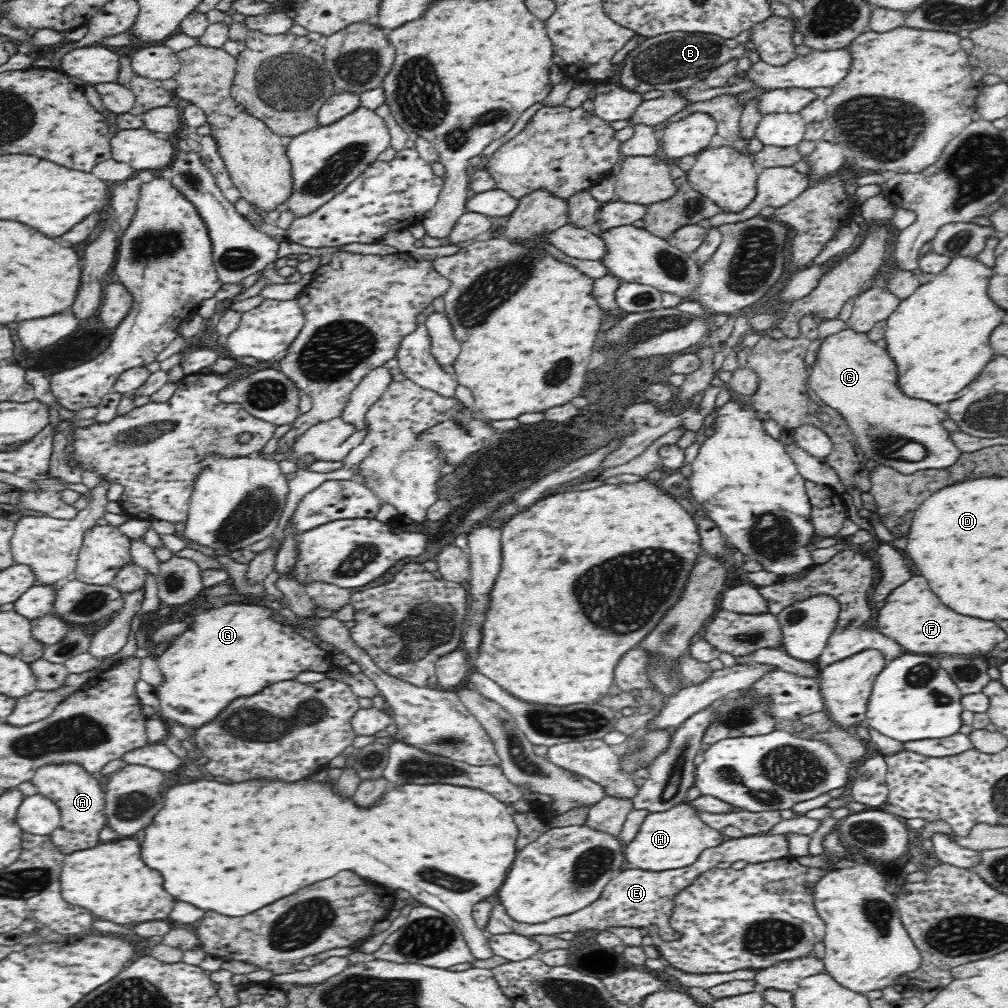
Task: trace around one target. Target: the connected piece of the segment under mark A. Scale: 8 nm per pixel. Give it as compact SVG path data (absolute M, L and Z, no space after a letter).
M74 762L50 763L36 769L30 781L36 786L38 794L52 799L60 809L60 827L50 834L51 841L58 847L60 852L70 854L70 852L82 848L92 848L98 844L98 834L100 834L100 829L107 824L108 817L106 816L104 790L102 790L100 782L92 776L92 773L88 772L84 766Z

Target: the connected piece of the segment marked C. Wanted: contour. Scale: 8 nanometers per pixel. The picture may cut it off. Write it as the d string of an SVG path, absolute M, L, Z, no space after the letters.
M846 327L824 337L809 375L809 383L815 399L842 414L863 454L878 465L912 474L924 469L948 468L962 454L942 426L942 421L948 419L943 406L938 406L938 410L928 402L914 402L906 398L898 387L895 362L887 349L876 345L867 333Z

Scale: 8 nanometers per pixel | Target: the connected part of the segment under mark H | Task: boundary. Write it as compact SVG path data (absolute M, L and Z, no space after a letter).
M684 802L665 811L648 813L634 838L624 844L627 866L648 872L680 869L694 864L706 848L718 846L725 840L723 834L703 822L696 811Z

